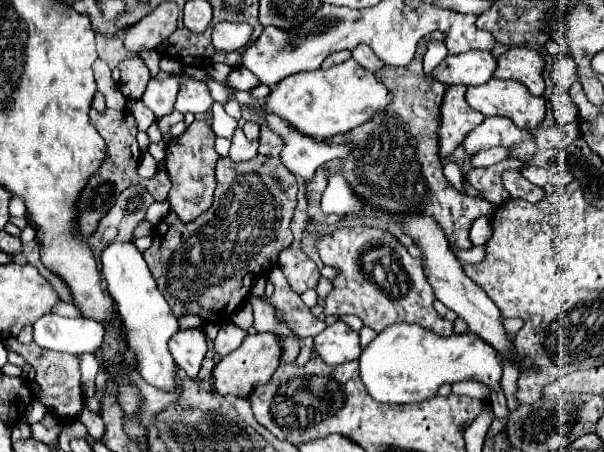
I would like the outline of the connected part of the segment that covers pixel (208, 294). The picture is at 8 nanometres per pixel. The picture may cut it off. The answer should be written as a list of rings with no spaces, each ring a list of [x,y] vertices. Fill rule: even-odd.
[[[260,154],[250,162],[232,162],[230,158],[220,158],[216,182],[218,186],[214,192],[214,204],[208,212],[190,224],[182,224],[176,216],[164,218],[164,226],[168,230],[154,230],[154,242],[144,252],[156,286],[170,304],[174,316],[180,318],[184,314],[196,314],[210,324],[222,324],[230,320],[230,314],[234,314],[234,310],[250,296],[252,282],[274,268],[278,264],[280,250],[292,244],[290,218],[296,208],[298,192],[294,174],[284,168],[280,158],[266,158]]]

